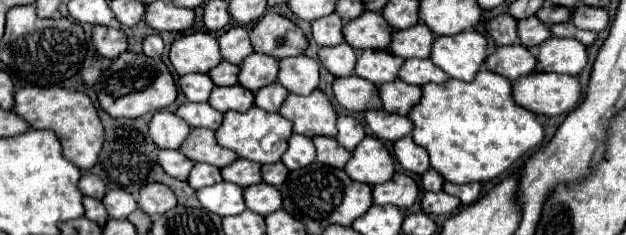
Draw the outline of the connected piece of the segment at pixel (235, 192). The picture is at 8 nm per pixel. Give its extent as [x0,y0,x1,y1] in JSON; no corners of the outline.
[196,181,246,217]

